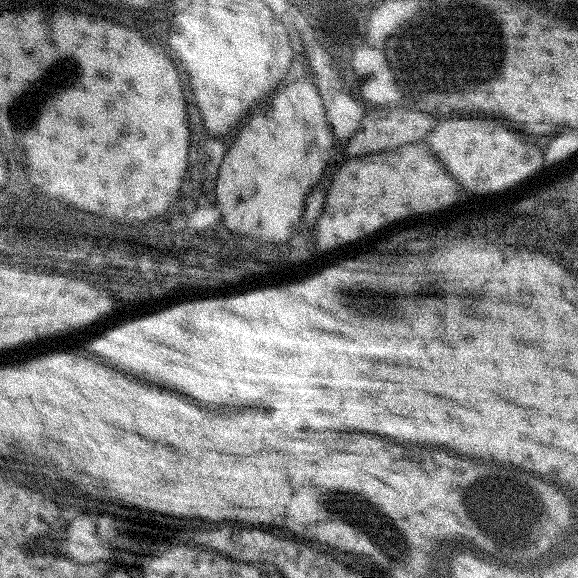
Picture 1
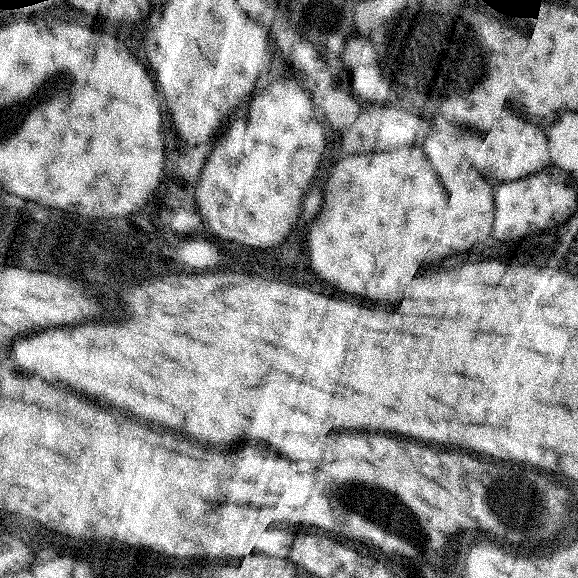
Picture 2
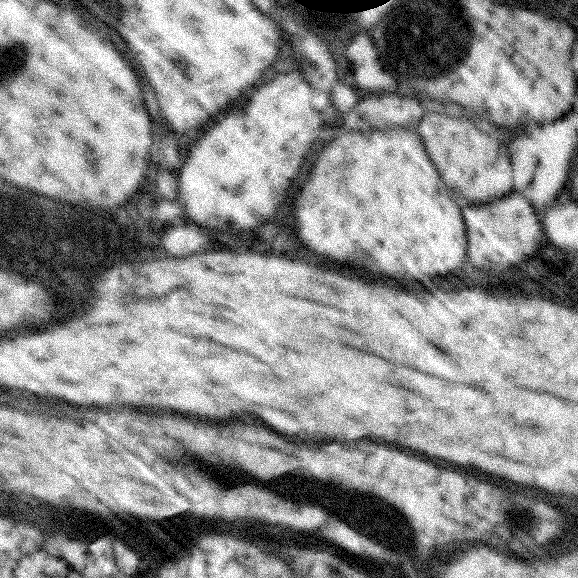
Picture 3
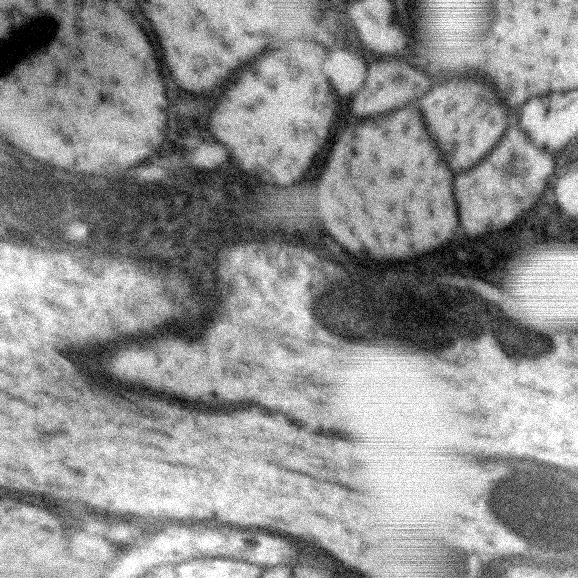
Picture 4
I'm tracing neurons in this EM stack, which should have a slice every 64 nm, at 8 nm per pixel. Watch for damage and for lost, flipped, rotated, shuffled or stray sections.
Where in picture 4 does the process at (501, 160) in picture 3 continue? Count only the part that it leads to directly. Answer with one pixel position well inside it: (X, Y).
(464, 118)

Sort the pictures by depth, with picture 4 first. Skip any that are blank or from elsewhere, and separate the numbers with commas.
4, 1, 2, 3

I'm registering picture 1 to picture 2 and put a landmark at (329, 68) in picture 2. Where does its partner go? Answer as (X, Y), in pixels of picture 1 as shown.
(341, 83)

